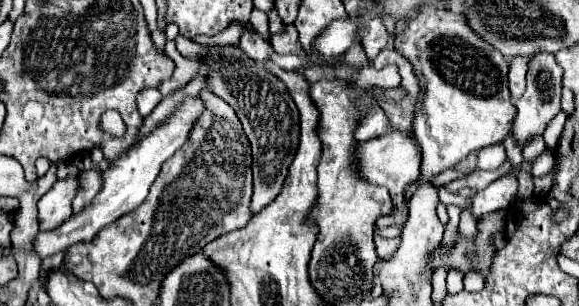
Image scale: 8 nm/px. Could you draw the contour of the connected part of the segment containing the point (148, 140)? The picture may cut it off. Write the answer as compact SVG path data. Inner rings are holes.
M186 97L184 103L172 113L172 117L156 127L148 137L144 137L136 149L130 149L122 159L118 159L118 163L114 167L108 167L104 171L104 183L102 183L102 191L96 195L96 199L92 201L90 207L86 207L80 215L72 215L66 223L62 223L58 229L54 231L44 231L44 233L38 233L36 235L36 241L34 241L34 247L36 247L36 253L44 259L44 257L50 257L58 251L64 251L68 249L70 245L78 243L78 241L92 241L94 235L108 223L112 223L114 219L118 219L120 215L136 209L148 195L148 189L152 185L152 181L156 179L162 163L174 155L176 149L180 149L186 139L188 139L188 133L192 129L192 123L200 117L200 113L204 111L204 105L198 97Z

